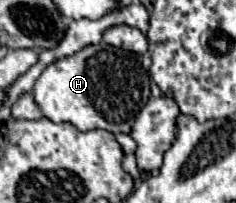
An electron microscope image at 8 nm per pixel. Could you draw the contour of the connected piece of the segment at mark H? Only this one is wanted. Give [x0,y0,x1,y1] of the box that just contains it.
[34,42,148,134]

